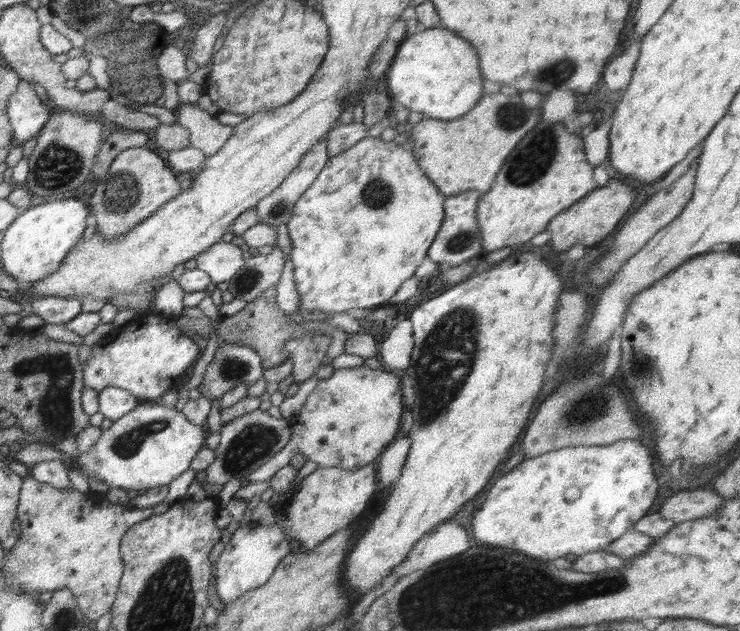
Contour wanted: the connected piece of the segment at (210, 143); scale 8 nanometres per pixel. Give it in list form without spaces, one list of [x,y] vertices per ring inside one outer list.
[[[195,103],[181,104],[174,113],[176,125],[189,131],[191,146],[203,150],[208,157],[218,153],[235,131],[232,126],[224,126]]]

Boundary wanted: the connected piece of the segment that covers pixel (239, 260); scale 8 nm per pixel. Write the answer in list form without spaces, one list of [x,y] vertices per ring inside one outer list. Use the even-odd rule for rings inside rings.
[[[220,241],[195,258],[196,266],[209,277],[211,282],[224,286],[244,265],[244,256],[238,245]]]

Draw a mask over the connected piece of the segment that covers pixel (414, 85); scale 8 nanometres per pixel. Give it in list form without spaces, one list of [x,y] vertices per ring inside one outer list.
[[[434,27],[404,38],[386,74],[388,94],[394,106],[422,112],[438,120],[454,120],[470,113],[482,98],[482,74],[478,54],[470,42],[450,30]]]

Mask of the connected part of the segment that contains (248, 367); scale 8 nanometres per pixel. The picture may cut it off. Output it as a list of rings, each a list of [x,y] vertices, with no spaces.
[[[224,341],[218,346],[213,361],[206,367],[204,380],[198,387],[202,388],[201,394],[212,402],[242,382],[247,383],[248,387],[255,387],[256,382],[262,380],[264,370],[260,355],[252,347]]]

